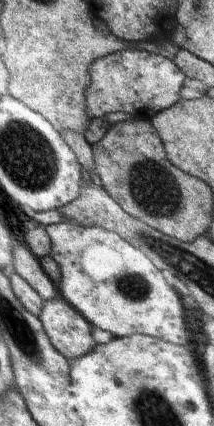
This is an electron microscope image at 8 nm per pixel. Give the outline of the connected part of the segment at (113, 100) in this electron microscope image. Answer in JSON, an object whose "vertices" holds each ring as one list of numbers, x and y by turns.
{"vertices":[[120,50,98,58,89,66,91,84,85,92,89,118,126,113,135,119,150,120,182,99,185,75,174,61,149,51]]}

